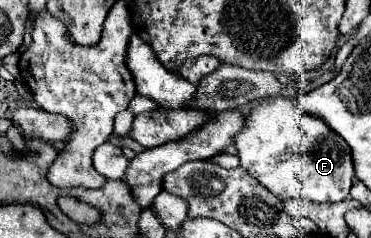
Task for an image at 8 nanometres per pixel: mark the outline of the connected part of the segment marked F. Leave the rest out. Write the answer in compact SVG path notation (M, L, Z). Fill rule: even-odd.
M268 98L246 114L242 130L234 134L240 166L280 200L306 196L314 202L340 202L348 198L354 178L350 146L326 122L302 112L298 100Z

